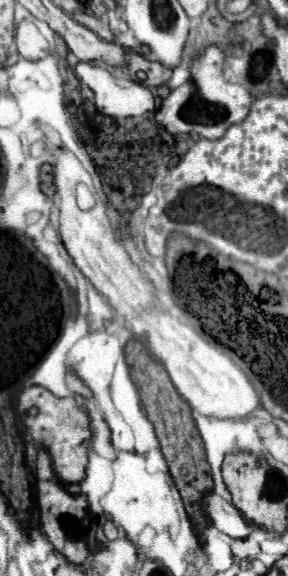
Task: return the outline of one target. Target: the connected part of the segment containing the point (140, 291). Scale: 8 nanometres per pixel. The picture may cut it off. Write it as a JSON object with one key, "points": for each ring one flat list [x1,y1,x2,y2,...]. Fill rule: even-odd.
{"points":[[58,149,56,159,54,185,60,197,60,235,76,267,92,281,96,291,110,301,112,309,124,319,132,335,144,341,150,355,164,365,176,391,190,403,192,409,200,411,202,415,214,417,248,417,254,409,260,407,258,393,252,387,250,379,244,375,244,371,240,371,240,367,236,367,236,363,228,355,224,359,224,353,220,349,212,347,192,327,178,323,176,317,170,317,164,309,158,307,158,299,150,279,142,275,140,267,132,261,124,243,116,235,106,215,106,203,98,197,90,173,66,149],[80,185,86,185,96,199,94,207,88,211,82,211,76,203]]}

